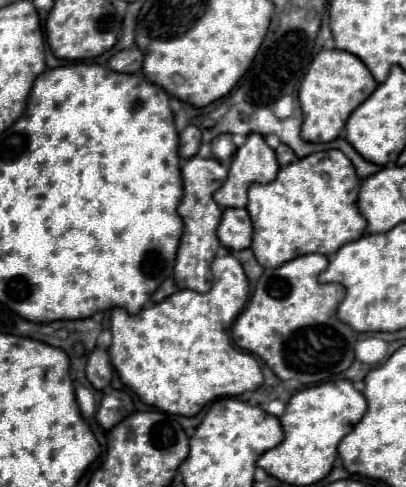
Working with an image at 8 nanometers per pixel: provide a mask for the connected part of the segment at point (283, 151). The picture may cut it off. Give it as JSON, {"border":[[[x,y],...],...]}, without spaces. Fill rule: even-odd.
{"border":[[[278,145],[278,149],[276,149],[276,157],[278,157],[280,167],[284,167],[284,165],[288,165],[288,163],[292,163],[292,161],[296,159],[294,151],[292,151],[288,145]]]}

